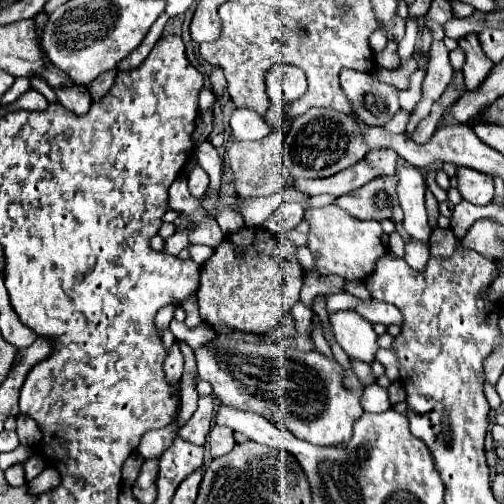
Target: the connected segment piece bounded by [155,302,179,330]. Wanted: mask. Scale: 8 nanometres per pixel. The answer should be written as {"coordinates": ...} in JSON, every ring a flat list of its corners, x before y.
{"coordinates":[[171,302,171,304,167,304,167,306,163,306,163,310,159,310,159,314,157,314,157,318,155,318,155,326,157,326,157,330,161,330,161,328,165,328,165,326,169,326,169,322,173,320,173,312,175,312,175,308,177,308,179,304,177,302]]}

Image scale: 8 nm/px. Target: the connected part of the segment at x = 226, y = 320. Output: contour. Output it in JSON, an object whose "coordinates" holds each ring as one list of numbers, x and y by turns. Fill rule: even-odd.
{"coordinates":[[243,228,225,236,213,256,201,268,199,314,207,324,227,324,241,332,269,334,281,320,281,314,299,300,303,286,303,268,295,258,295,244,263,228]]}

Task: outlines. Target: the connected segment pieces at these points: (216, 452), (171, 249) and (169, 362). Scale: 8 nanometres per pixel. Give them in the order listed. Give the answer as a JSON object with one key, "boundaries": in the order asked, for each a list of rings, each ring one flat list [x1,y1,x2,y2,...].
{"boundaries":[[[215,426,209,432,209,450,211,450,213,458,229,454,233,450,233,446,235,446,235,440,233,440,233,430,231,428]],[[187,230,175,232,171,238,167,238,165,240,165,246,163,246,163,252,177,256,183,248,187,248]],[[175,340,171,346,171,354,165,358,165,374,171,384,177,384,183,374,183,354,181,354,178,340]]]}

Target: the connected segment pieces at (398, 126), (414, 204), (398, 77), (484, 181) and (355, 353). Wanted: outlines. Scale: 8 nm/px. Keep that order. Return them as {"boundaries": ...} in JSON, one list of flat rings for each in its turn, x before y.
{"boundaries":[[[401,110,399,114,395,114,395,116,383,126,383,130,385,130,387,134,401,134,401,132,405,132,405,124,407,124,409,116,411,116,409,112]],[[399,168,397,170,397,194,403,208,403,228,419,242,429,242,431,226,425,212,425,178,417,168]],[[409,58,409,60,402,62,401,67,397,68,397,70,379,68,375,72,375,78,379,78,381,82,387,82,387,84,393,84,399,90,405,90,409,86,409,76,415,70,417,70,417,60,415,58]],[[459,168,457,190,463,196,463,200,477,204,477,206,485,206,493,198,493,178,487,174,479,174,475,170]],[[339,310,329,314,331,330,335,334,335,340,339,346,357,360,373,362,377,346,377,334,365,318,359,318,355,310]]]}

